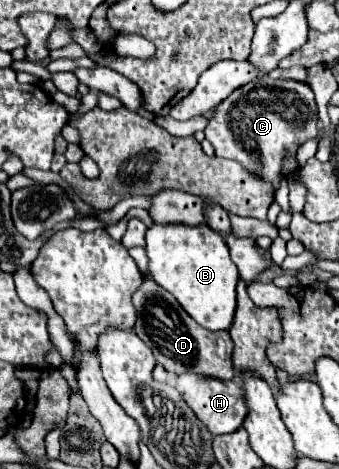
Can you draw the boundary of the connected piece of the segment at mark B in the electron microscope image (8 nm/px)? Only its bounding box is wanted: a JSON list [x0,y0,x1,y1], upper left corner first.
[146,224,238,330]

